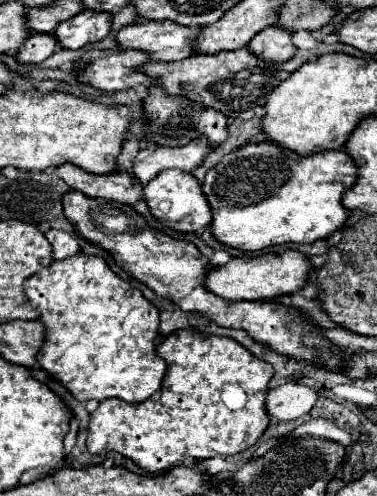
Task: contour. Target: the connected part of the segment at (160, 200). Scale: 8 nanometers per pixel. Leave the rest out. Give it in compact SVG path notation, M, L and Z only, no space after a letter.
M166 169L160 171L146 187L144 187L144 201L150 209L150 213L162 221L166 227L180 231L180 233L192 233L200 227L210 225L212 221L212 213L210 207L204 199L202 187L196 181L196 177L192 173L184 173L180 169Z

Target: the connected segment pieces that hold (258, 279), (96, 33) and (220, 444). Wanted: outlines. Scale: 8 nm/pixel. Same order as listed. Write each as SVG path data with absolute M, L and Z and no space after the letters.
M282 251L282 253L264 253L258 257L236 257L222 267L214 267L206 273L204 287L226 299L226 301L272 301L288 293L296 293L302 285L308 283L310 265L306 255L298 251Z
M82 11L66 21L62 21L54 37L60 47L64 49L80 49L88 43L98 43L104 37L108 37L112 29L112 19L108 13L96 13L96 11Z
M190 329L164 337L156 355L168 365L160 395L154 393L136 405L118 399L100 401L88 421L86 445L90 453L116 451L148 473L164 473L186 457L200 461L216 455L236 455L254 445L264 433L268 427L264 395L274 375L270 363L256 359L234 339Z

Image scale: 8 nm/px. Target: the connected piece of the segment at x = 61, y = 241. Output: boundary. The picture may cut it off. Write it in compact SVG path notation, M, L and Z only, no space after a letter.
M50 229L46 231L44 235L48 239L48 243L52 245L52 259L66 259L66 257L72 257L80 251L78 247L78 241L76 237L64 233L64 231L56 231L56 229Z

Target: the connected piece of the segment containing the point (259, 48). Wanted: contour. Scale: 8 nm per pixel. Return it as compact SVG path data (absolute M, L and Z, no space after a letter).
M272 25L260 31L252 43L248 43L248 49L268 63L284 63L292 59L294 45L292 45L292 31L280 31L280 27Z

